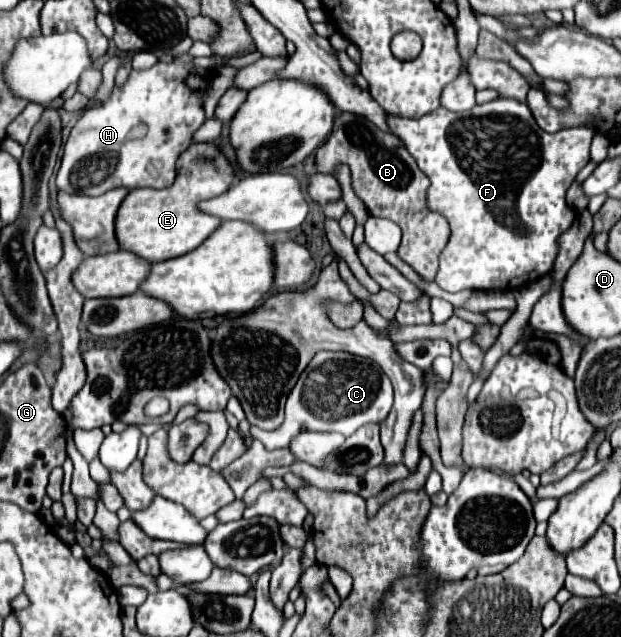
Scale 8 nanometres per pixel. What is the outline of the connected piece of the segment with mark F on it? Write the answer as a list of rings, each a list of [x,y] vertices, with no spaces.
[[[505,97],[475,105],[471,111],[463,113],[451,113],[441,107],[415,121],[393,115],[387,115],[387,121],[391,121],[389,127],[401,137],[419,169],[431,181],[427,207],[441,213],[451,227],[451,237],[439,255],[439,271],[435,275],[435,283],[443,291],[517,289],[551,271],[557,253],[557,237],[567,231],[575,219],[575,213],[565,203],[565,191],[573,183],[575,173],[589,163],[591,129],[571,127],[553,135],[545,133],[539,129],[525,103]]]

